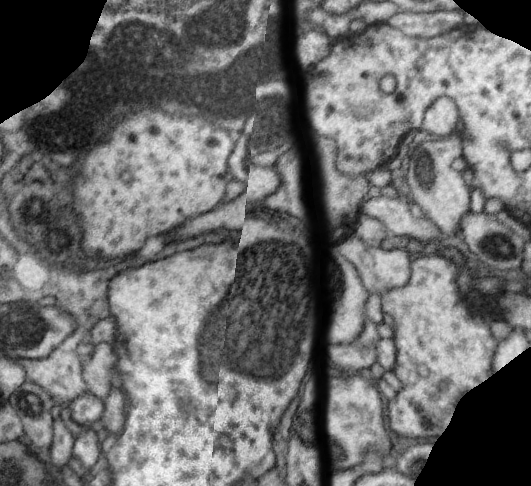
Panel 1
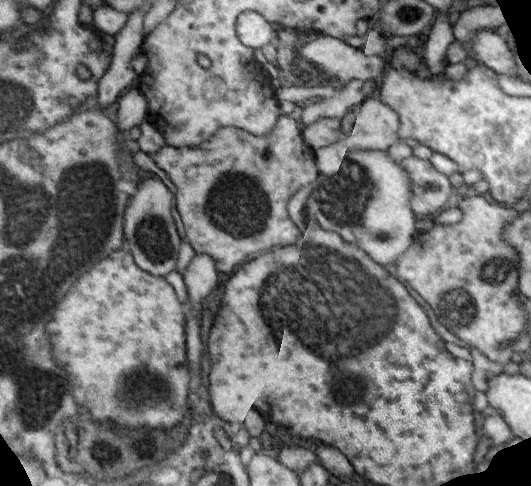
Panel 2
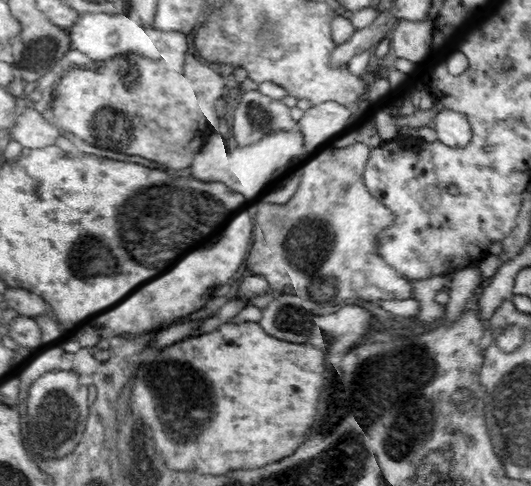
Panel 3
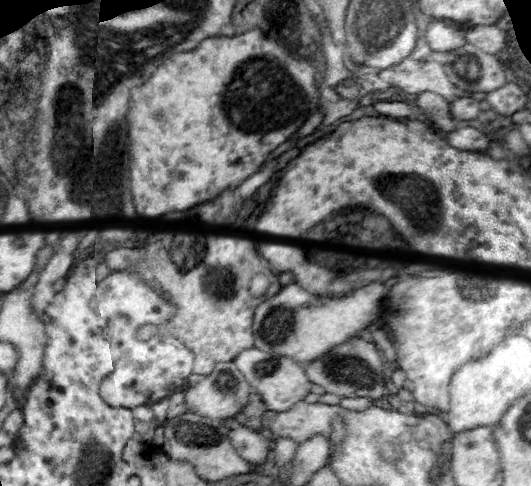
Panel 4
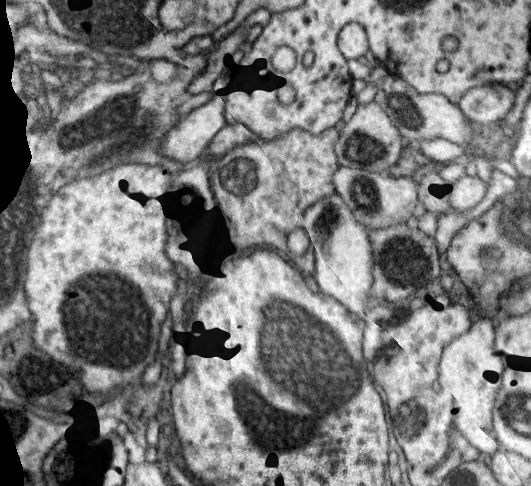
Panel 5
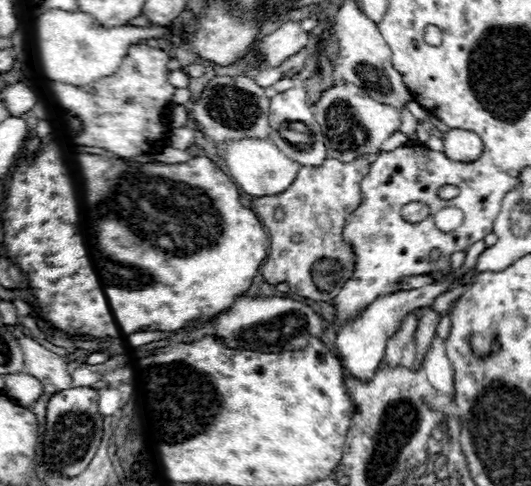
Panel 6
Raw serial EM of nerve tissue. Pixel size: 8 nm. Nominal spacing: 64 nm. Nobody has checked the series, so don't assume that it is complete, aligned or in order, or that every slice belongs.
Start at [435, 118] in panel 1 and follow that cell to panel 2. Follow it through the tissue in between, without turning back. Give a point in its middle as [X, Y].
[253, 31]

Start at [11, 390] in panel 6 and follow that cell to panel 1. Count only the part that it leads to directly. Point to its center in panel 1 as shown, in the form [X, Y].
[5, 376]

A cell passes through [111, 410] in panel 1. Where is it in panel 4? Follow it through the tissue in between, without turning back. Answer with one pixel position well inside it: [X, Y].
[469, 138]

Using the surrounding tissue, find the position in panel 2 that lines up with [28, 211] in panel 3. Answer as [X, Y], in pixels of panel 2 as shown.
[420, 414]

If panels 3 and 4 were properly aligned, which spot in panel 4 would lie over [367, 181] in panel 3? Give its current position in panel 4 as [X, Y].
[186, 353]

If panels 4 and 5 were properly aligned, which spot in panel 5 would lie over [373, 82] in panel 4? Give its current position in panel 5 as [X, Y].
[141, 436]

